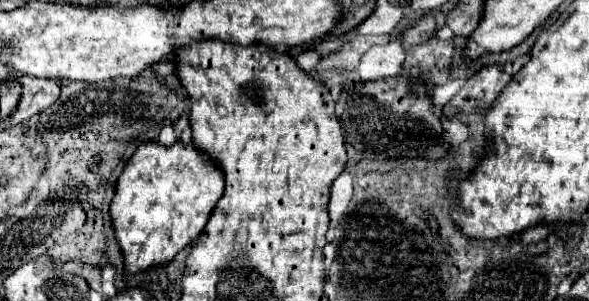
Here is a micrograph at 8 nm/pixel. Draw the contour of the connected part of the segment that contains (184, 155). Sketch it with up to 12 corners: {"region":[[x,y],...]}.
{"region":[[141,143],[111,219],[137,273],[193,243],[223,171],[193,143]]}

